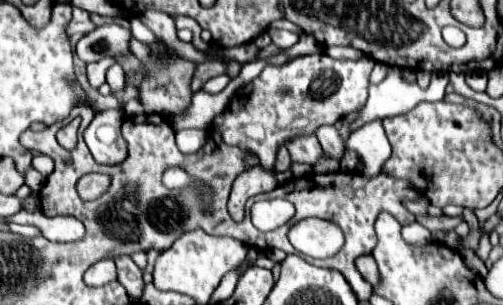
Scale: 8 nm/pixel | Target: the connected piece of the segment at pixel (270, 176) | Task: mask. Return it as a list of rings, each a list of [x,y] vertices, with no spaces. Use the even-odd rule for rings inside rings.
[[[254,165],[250,169],[244,169],[242,173],[238,173],[234,187],[232,187],[232,195],[228,201],[228,211],[230,215],[240,221],[244,215],[244,203],[246,199],[250,199],[252,195],[258,193],[266,193],[276,189],[278,181],[274,177],[274,173],[270,173],[268,169],[262,169],[262,165]]]

